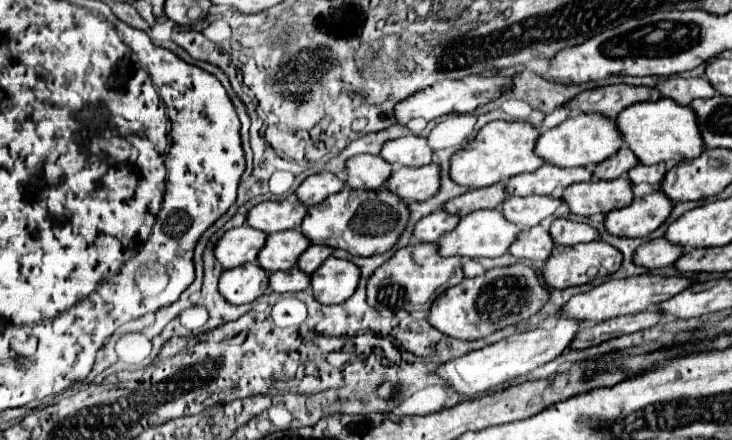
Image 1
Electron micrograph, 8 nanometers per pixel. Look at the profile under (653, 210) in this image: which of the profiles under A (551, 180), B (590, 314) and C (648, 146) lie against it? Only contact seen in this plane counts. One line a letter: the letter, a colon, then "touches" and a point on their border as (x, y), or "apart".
A: apart
B: apart
C: apart

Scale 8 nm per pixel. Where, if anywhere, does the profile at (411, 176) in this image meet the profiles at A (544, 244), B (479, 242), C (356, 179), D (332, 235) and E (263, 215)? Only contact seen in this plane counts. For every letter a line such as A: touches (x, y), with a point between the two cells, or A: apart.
A: apart
B: apart
C: touches (388, 176)
D: touches (395, 194)
E: apart

